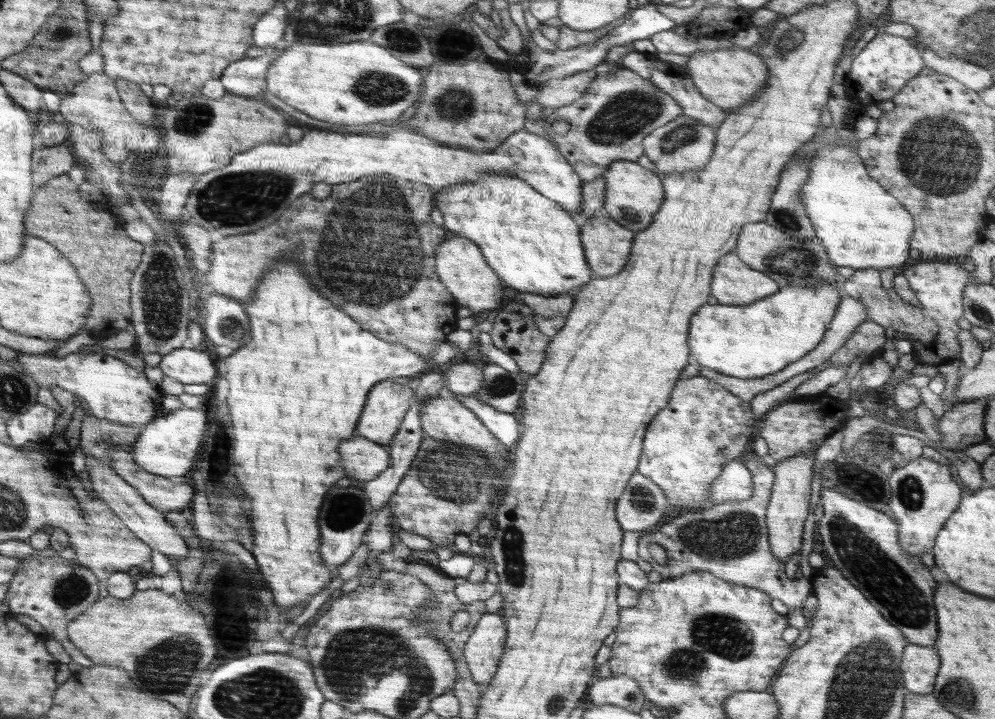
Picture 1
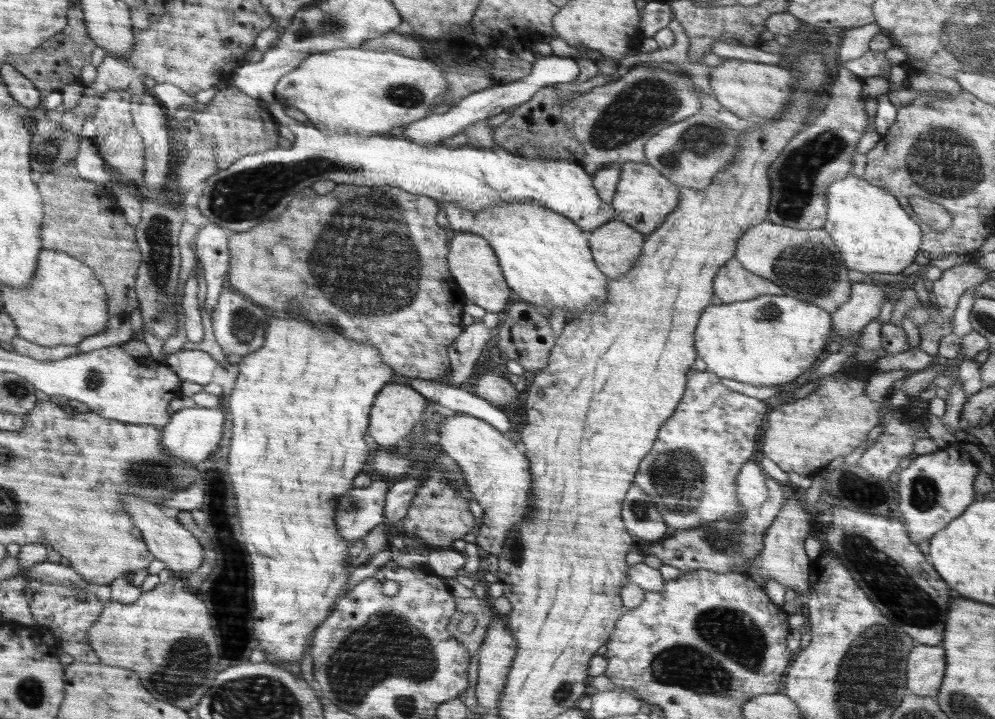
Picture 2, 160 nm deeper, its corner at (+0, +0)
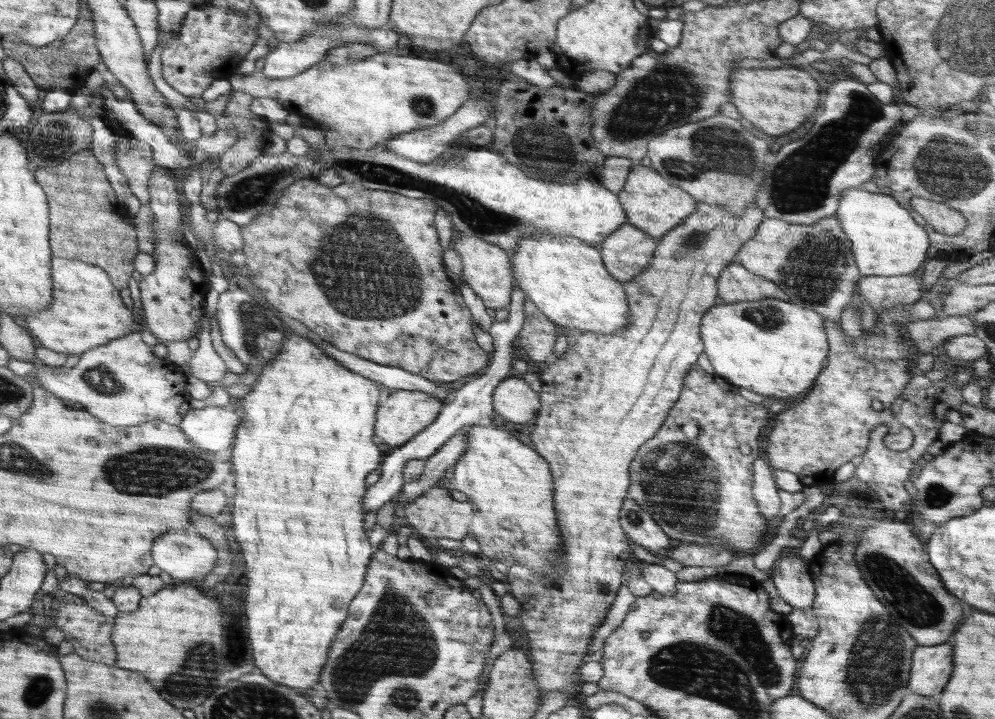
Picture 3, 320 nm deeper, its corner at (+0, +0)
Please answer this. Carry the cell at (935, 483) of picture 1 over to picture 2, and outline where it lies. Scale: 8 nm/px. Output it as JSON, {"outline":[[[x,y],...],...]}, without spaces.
{"outline":[[[957,444],[946,446],[935,453],[914,455],[909,467],[899,469],[900,483],[896,486],[899,511],[912,542],[929,542],[938,530],[946,528],[946,524],[958,518],[978,498],[973,482],[979,472],[970,453]]]}

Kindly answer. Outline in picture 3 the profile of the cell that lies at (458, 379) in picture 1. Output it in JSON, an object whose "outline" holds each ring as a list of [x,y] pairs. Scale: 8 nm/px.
{"outline":[[[509,376],[501,380],[492,394],[497,420],[518,424],[534,422],[541,404],[538,393],[528,385],[521,376]]]}

